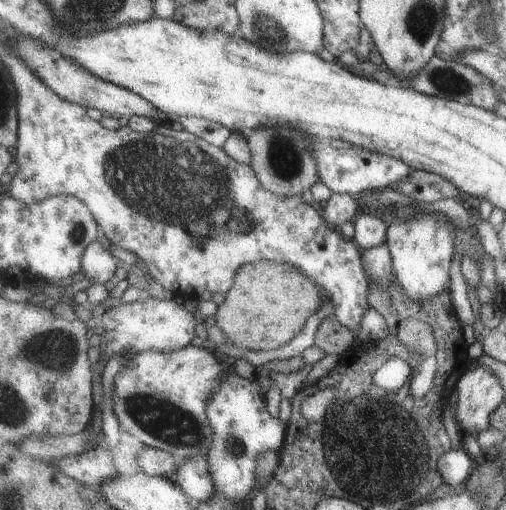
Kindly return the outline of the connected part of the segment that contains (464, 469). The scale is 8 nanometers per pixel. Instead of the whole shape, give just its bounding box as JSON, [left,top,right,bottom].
[439,447,477,489]

